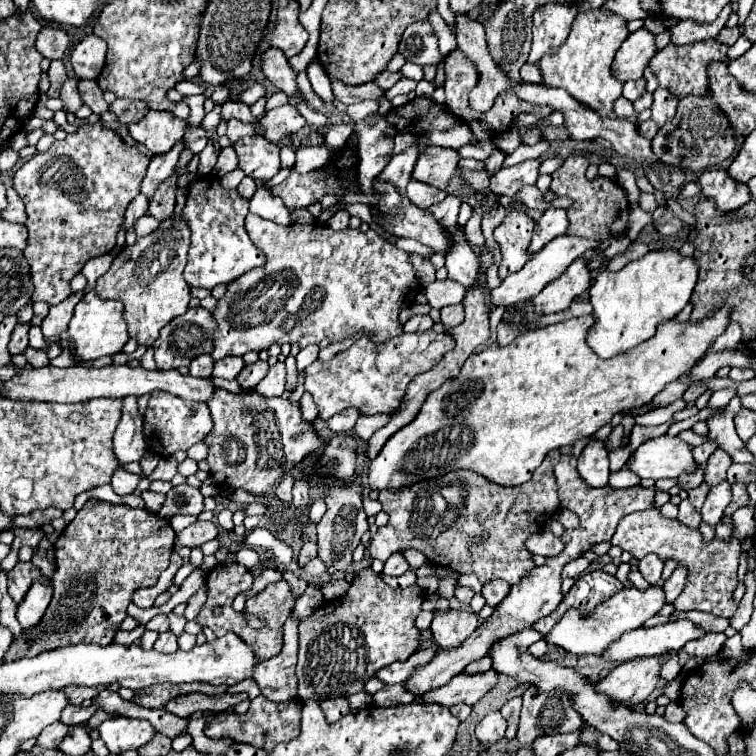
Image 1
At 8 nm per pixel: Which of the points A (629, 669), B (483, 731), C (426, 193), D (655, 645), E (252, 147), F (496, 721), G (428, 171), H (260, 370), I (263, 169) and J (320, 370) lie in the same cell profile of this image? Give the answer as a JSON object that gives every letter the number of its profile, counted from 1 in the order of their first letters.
{"A":1,"B":2,"C":3,"D":4,"E":5,"F":2,"G":6,"H":7,"I":5,"J":8}

